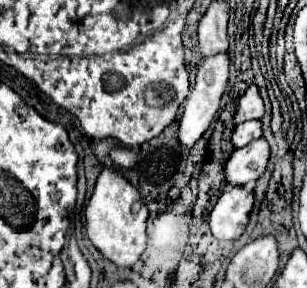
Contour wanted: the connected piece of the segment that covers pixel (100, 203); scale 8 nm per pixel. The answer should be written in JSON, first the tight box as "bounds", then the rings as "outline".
{"bounds":[86,167,148,267],"outline":[[[102,167],[94,193],[86,205],[86,233],[92,245],[118,267],[132,267],[146,249],[146,219],[148,209],[140,209],[142,203],[136,187],[112,167]]]}

